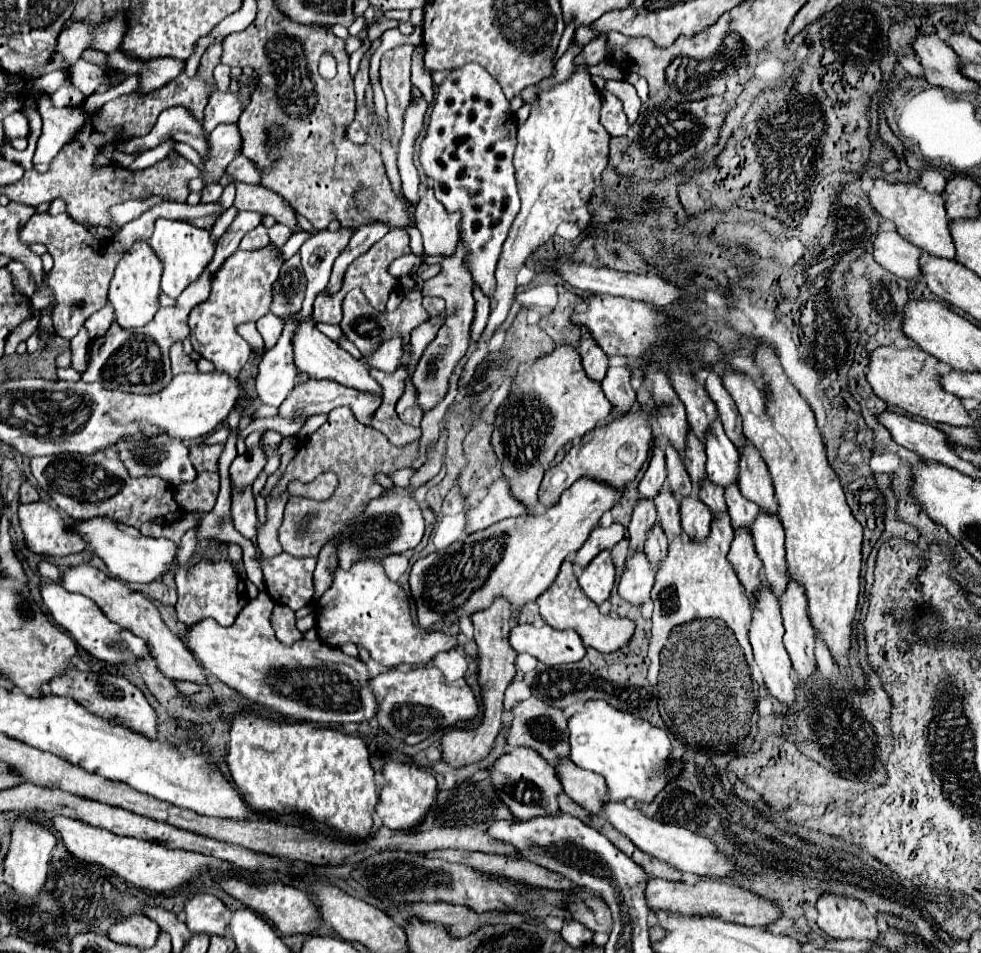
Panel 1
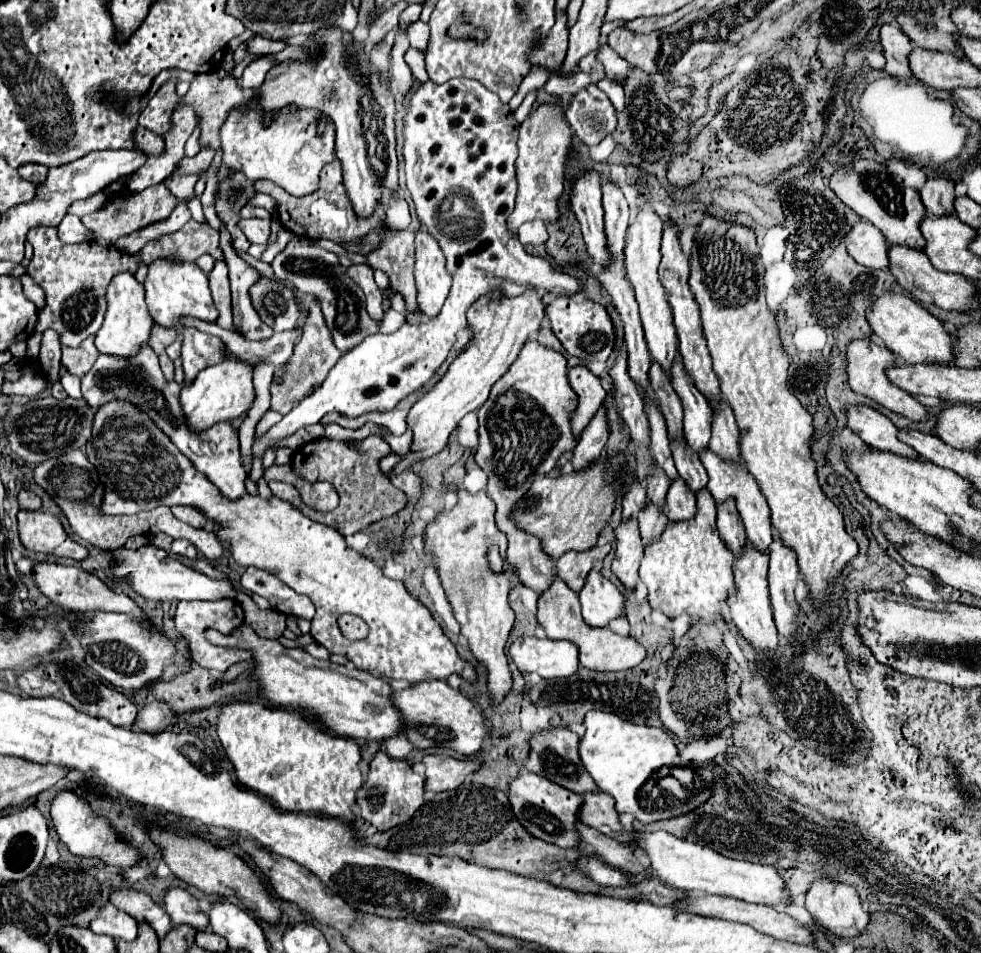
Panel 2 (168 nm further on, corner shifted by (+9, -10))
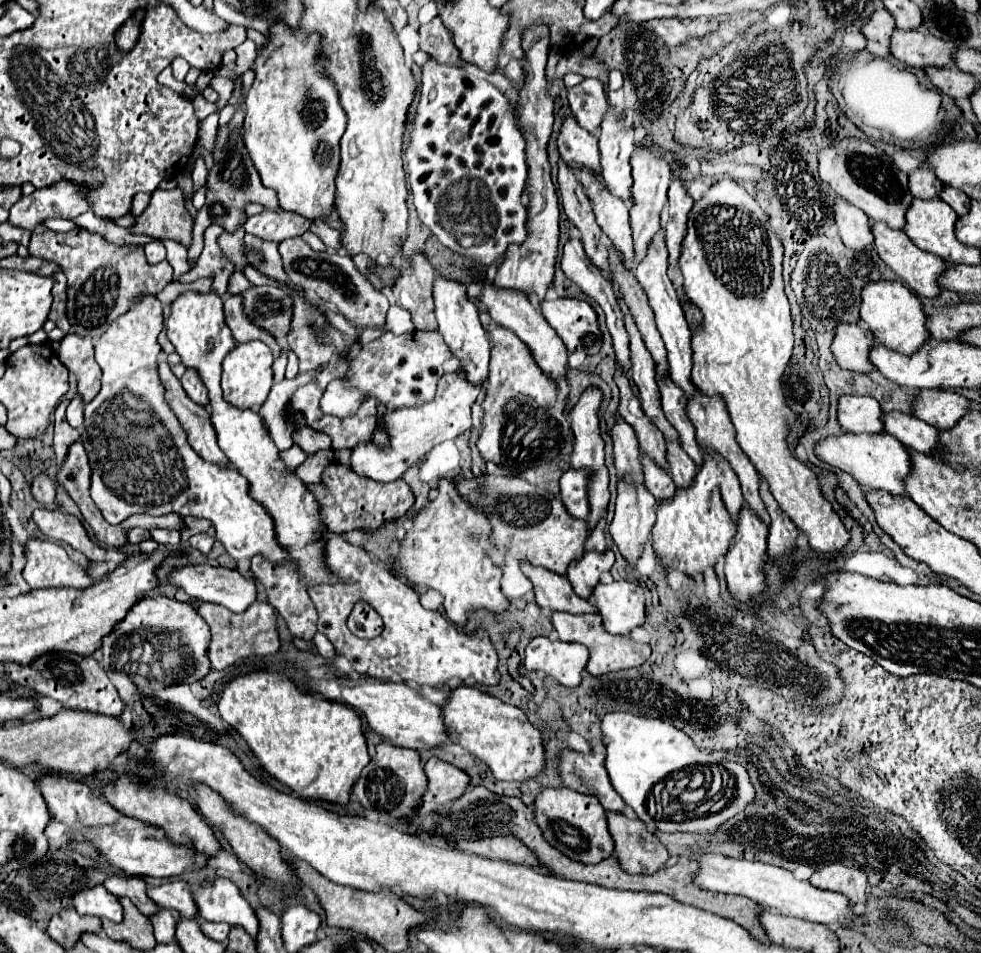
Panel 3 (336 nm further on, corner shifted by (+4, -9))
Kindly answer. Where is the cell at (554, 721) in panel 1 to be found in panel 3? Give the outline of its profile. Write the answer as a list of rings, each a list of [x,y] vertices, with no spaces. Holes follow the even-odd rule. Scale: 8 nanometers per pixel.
[[[561,751],[561,779],[563,783],[583,795],[595,795],[599,803],[607,811],[621,811],[625,809],[625,801],[613,789],[605,759],[599,753],[577,753],[577,751]]]

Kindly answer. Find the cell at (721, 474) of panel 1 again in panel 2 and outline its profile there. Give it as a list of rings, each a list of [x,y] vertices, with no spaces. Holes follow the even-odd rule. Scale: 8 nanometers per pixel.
[[[676,358],[672,368],[672,386],[684,406],[686,444],[694,454],[702,454],[708,448],[708,438],[712,438],[712,410],[708,406],[708,400],[696,390],[696,386],[684,372],[680,358]]]

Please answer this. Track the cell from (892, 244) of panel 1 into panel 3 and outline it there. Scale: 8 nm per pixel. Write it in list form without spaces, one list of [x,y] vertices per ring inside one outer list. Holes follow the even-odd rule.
[[[837,199],[833,205],[833,215],[839,235],[847,247],[861,251],[873,245],[871,221],[859,207],[853,207],[845,199]]]

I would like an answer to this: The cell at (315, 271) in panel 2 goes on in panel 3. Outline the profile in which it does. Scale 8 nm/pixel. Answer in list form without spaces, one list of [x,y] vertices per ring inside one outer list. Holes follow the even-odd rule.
[[[293,237],[293,239],[279,243],[279,253],[283,257],[283,267],[295,285],[301,285],[305,291],[317,293],[325,301],[333,301],[339,313],[351,323],[355,323],[357,327],[359,325],[379,327],[385,323],[385,315],[389,307],[387,297],[375,287],[371,287],[367,277],[355,269],[351,257],[339,255],[339,253],[331,255],[327,251],[317,253],[301,237]]]

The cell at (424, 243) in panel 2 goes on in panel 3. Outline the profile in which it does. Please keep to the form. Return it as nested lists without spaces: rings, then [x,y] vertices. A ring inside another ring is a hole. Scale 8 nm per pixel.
[[[439,273],[435,275],[433,299],[435,299],[435,317],[437,317],[437,323],[439,323],[439,333],[443,335],[445,343],[449,345],[453,357],[459,359],[467,381],[477,385],[477,387],[485,387],[485,381],[487,381],[487,375],[489,375],[491,345],[489,345],[487,333],[485,333],[485,329],[479,321],[477,305],[467,297],[463,283],[449,281]]]

